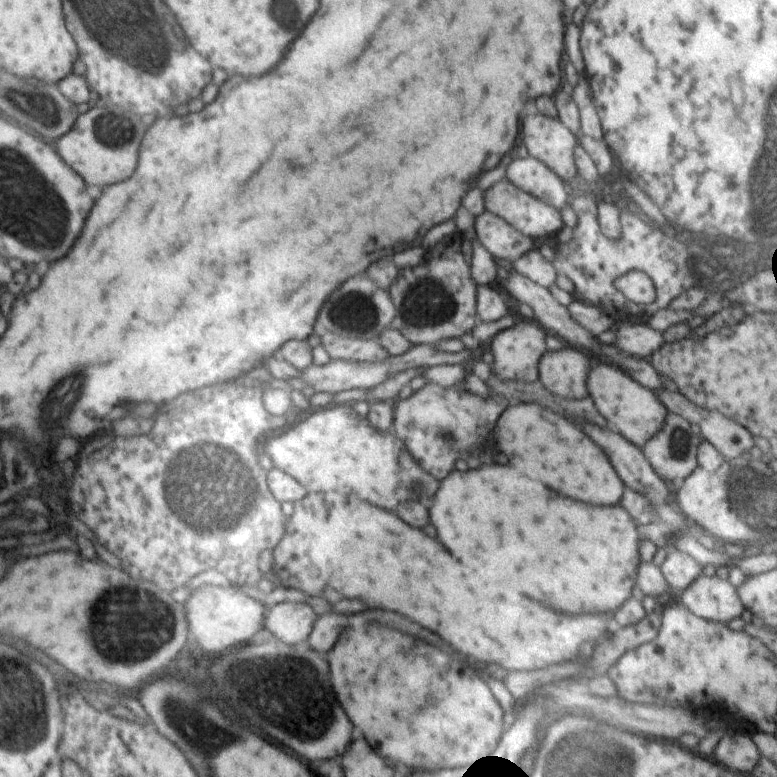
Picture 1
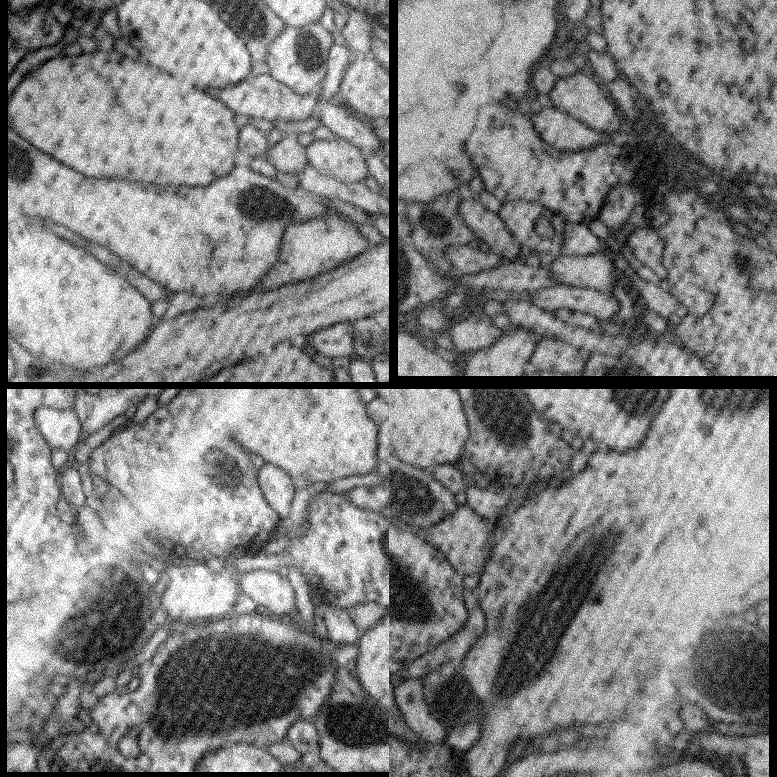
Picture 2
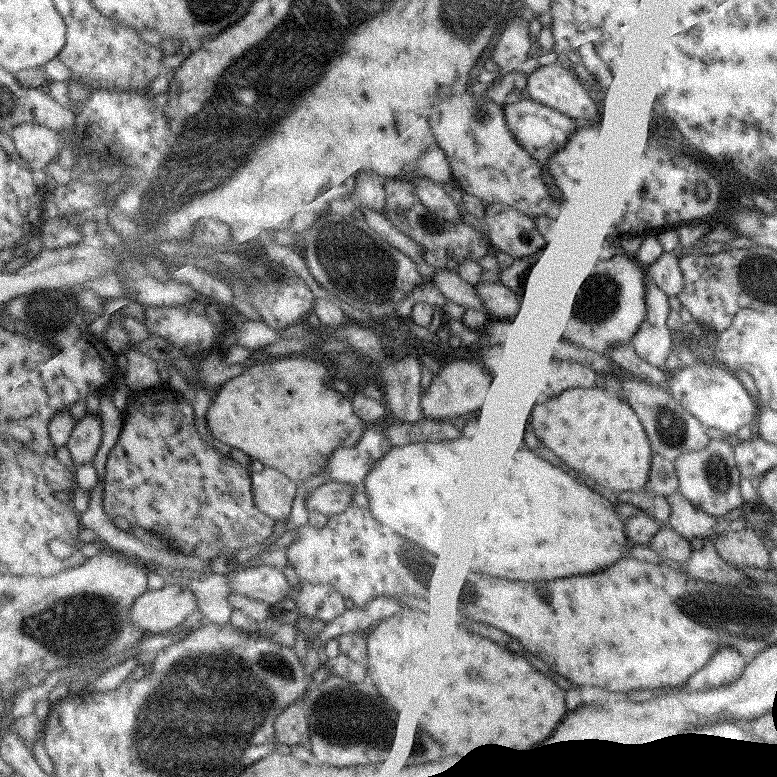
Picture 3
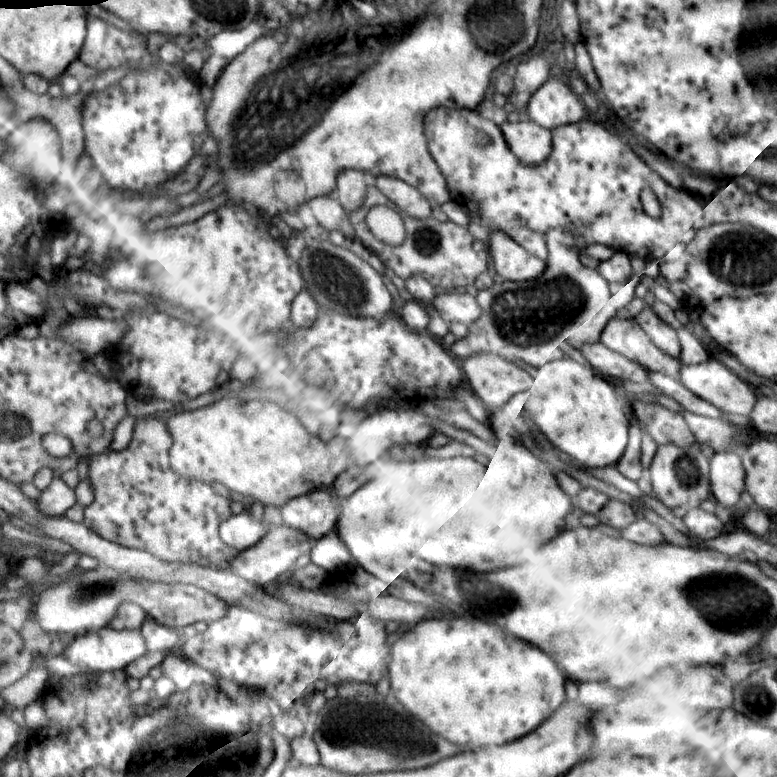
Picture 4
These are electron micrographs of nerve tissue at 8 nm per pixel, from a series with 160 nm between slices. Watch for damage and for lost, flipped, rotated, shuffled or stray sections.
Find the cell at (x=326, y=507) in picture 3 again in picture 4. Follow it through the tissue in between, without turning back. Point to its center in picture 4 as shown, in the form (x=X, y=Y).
(x=276, y=551)

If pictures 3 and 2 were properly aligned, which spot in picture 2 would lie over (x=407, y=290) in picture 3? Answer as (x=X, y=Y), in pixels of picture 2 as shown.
(x=423, y=285)

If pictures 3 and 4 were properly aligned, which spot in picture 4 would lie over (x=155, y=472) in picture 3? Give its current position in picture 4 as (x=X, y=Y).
(x=139, y=506)

